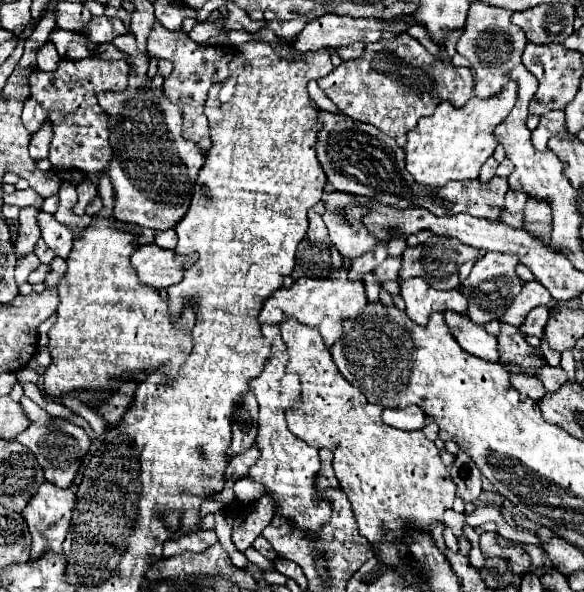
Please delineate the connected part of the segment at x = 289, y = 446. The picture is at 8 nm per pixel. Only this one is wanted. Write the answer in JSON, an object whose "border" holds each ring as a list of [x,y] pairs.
{"border":[[[280,334],[274,336],[274,346],[272,352],[258,374],[250,382],[252,392],[258,398],[258,408],[260,408],[260,422],[258,422],[258,438],[256,444],[260,448],[260,458],[258,462],[250,468],[250,478],[256,482],[262,482],[266,486],[266,492],[278,500],[278,514],[284,514],[288,518],[294,518],[294,524],[302,528],[308,534],[316,534],[324,522],[330,518],[330,506],[316,500],[316,488],[314,488],[314,476],[320,470],[320,460],[318,460],[318,448],[298,440],[294,434],[290,434],[284,412],[290,408],[298,408],[298,394],[300,394],[300,378],[292,372],[286,370],[288,364],[288,352],[286,344]]]}

